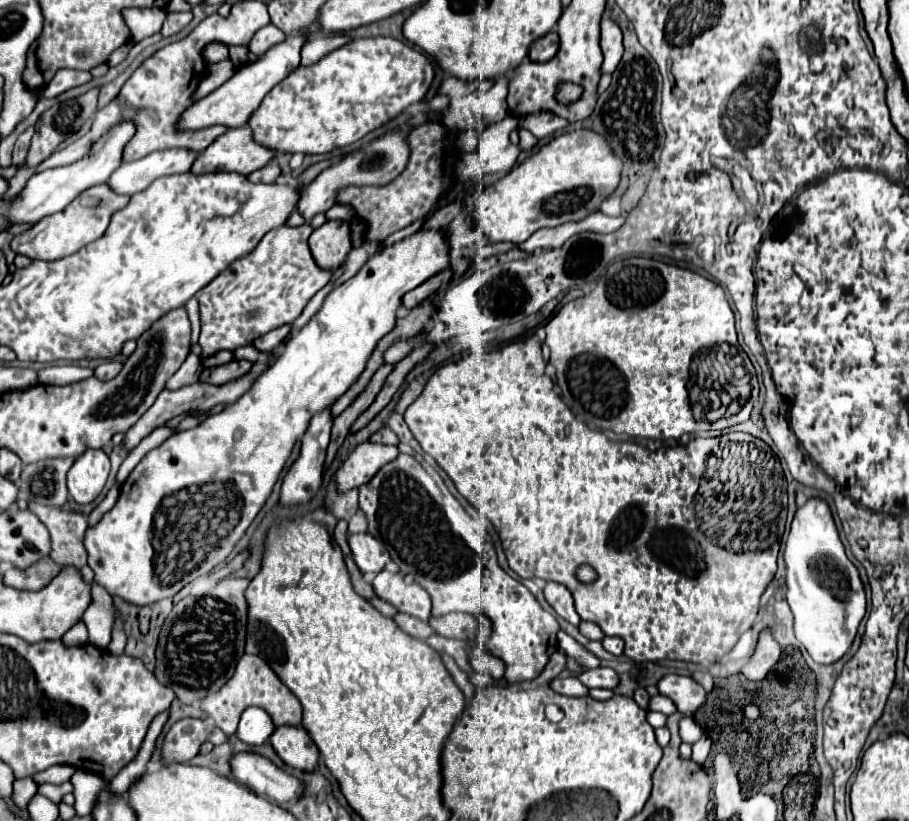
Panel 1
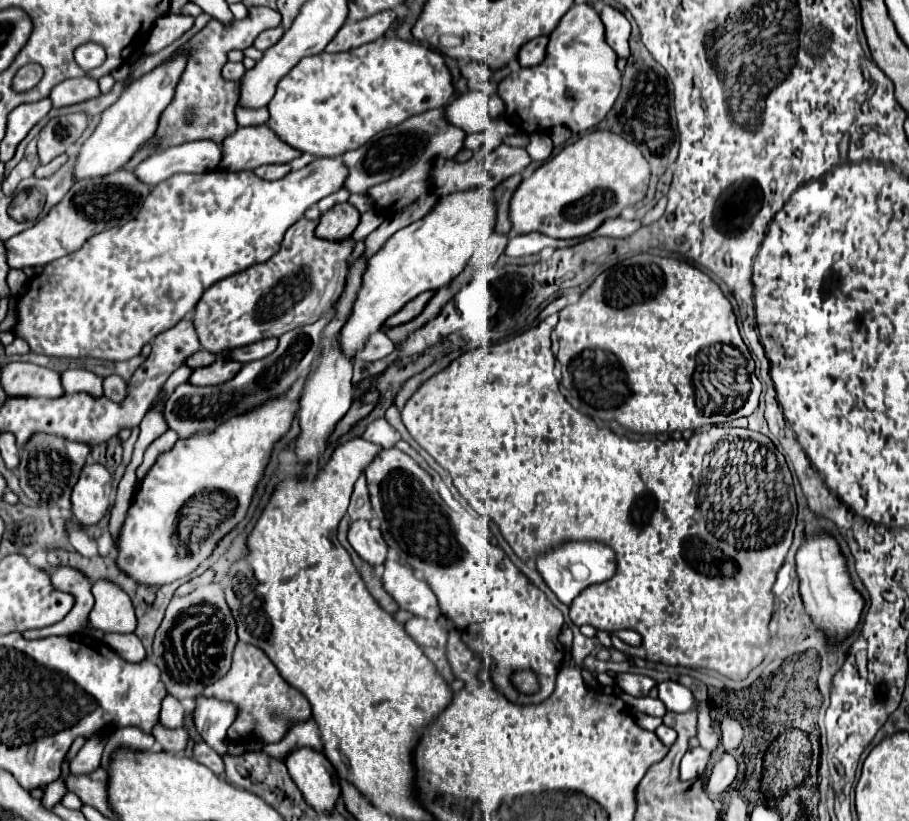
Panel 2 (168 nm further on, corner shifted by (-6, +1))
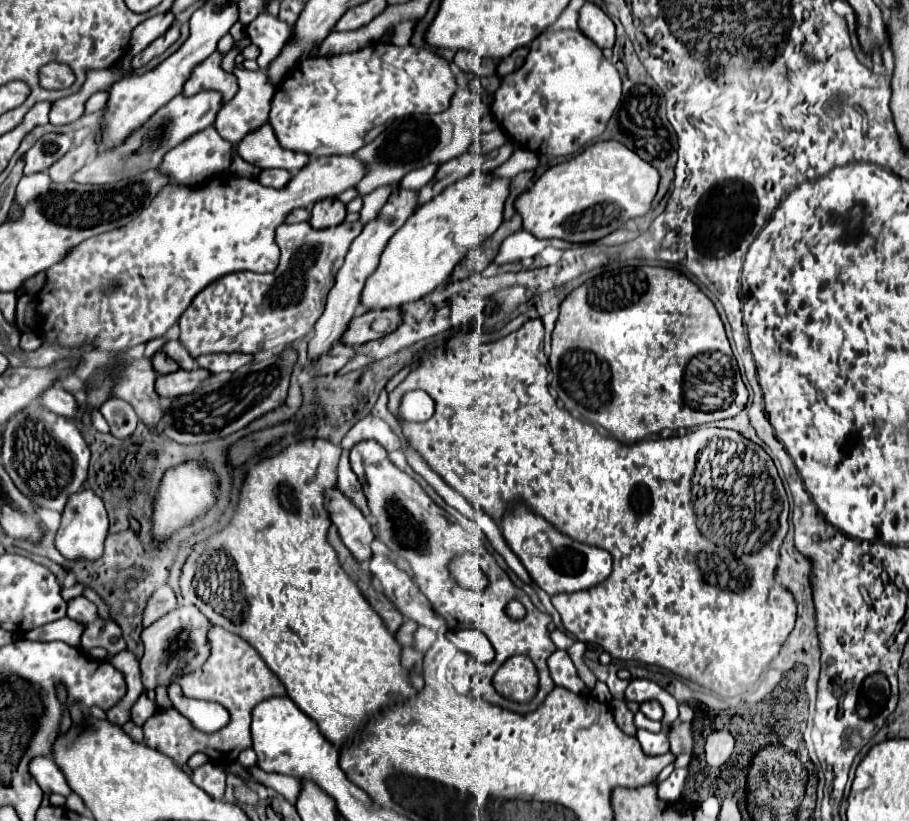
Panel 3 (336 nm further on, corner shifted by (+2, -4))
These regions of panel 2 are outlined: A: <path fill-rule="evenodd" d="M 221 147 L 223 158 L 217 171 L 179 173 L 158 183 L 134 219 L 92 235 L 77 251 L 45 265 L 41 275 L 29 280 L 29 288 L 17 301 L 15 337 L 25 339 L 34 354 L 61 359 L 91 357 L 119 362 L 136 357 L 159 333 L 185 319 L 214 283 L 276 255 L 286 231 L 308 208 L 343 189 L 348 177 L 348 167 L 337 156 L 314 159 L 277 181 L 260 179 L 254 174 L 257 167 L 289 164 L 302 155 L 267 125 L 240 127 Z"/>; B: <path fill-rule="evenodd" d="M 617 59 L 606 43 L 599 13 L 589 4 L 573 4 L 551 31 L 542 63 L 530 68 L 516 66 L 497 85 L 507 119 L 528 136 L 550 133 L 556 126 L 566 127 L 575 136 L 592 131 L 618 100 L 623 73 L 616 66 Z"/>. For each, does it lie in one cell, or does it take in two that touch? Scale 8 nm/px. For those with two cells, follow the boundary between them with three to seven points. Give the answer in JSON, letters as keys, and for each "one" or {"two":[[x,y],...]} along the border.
{"A":{"two":[[220,168],[235,171],[253,171]]},"B":"one"}

